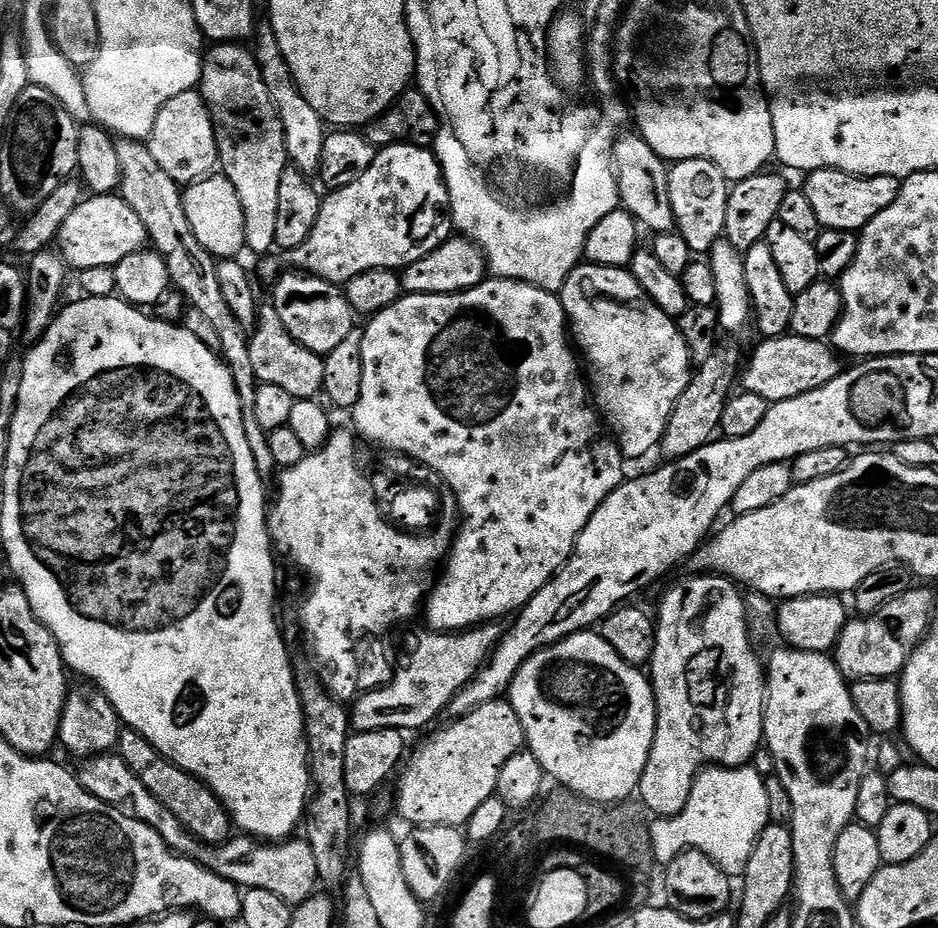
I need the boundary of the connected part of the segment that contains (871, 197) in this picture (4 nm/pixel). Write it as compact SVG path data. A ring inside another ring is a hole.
M820 168L803 177L802 191L812 204L818 217L821 229L833 228L859 233L872 219L894 198L898 198L901 181L892 176L852 176L848 172L839 172L837 168Z

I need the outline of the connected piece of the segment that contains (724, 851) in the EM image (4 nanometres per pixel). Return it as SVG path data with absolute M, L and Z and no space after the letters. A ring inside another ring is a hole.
M709 766L696 777L694 786L690 790L690 798L686 806L677 816L666 816L651 821L652 825L652 854L657 865L667 866L678 854L689 850L706 854L720 867L729 878L743 877L746 866L750 862L750 854L754 854L754 846L762 834L762 830L769 824L768 799L766 798L765 777L758 775L751 766L738 768L722 768ZM738 779L740 784L732 784Z

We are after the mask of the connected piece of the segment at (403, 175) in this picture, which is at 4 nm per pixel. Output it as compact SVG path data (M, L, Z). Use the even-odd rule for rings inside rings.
M409 143L392 144L389 148L377 151L370 170L366 170L366 174L362 174L358 182L350 182L350 186L342 186L342 190L328 192L323 197L318 222L314 222L310 238L306 238L302 246L287 249L283 256L288 266L293 269L303 270L310 276L343 286L350 282L350 278L366 274L366 270L403 270L406 266L418 262L418 258L426 258L426 254L447 242L449 229L440 227L447 225L449 220L448 187L444 184L444 172L440 169L440 161L437 160L435 151Z

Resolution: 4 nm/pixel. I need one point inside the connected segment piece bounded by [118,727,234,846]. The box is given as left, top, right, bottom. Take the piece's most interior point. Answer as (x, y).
(202, 814)

